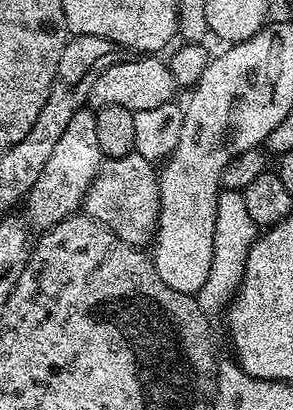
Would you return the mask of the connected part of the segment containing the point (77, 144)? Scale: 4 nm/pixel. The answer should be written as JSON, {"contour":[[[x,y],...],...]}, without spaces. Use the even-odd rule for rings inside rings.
{"contour":[[[82,109],[70,117],[70,125],[66,125],[66,133],[62,133],[58,145],[54,145],[54,153],[50,153],[50,161],[46,161],[38,181],[30,189],[26,196],[28,203],[27,222],[47,233],[52,227],[56,227],[64,219],[77,214],[84,206],[84,198],[92,188],[102,166],[102,156],[98,145],[98,133],[96,132],[96,116],[91,110]]]}

